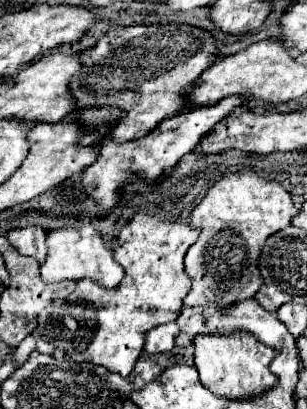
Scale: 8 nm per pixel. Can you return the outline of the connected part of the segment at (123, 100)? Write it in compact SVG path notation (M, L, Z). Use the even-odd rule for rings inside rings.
M193 25L111 27L91 49L79 55L83 55L83 71L71 79L75 111L105 105L119 107L123 115L111 127L109 137L115 141L131 141L147 135L157 123L179 113L185 105L185 93L215 63L217 45L211 33Z

